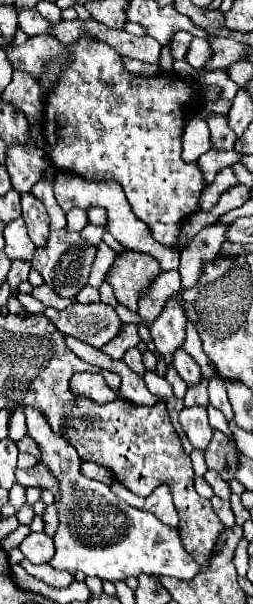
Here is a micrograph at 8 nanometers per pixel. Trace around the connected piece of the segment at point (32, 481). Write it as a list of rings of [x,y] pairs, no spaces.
[[[36,464],[36,468],[30,468],[28,472],[18,470],[16,472],[16,482],[24,488],[41,487],[50,490],[55,497],[60,495],[58,481],[52,480],[52,476],[48,476],[48,472],[44,472],[44,468],[40,468],[40,464]]]

